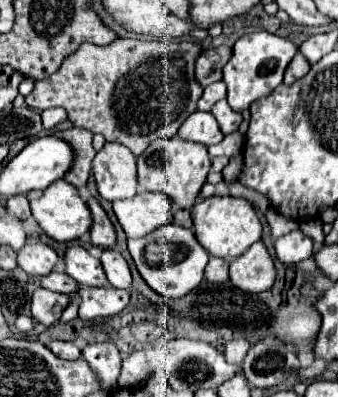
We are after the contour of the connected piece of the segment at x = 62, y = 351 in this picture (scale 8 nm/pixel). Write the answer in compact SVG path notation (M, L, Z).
M54 340L54 342L50 344L50 350L52 350L58 358L64 358L64 360L76 360L76 358L80 358L80 348L78 348L74 342Z

